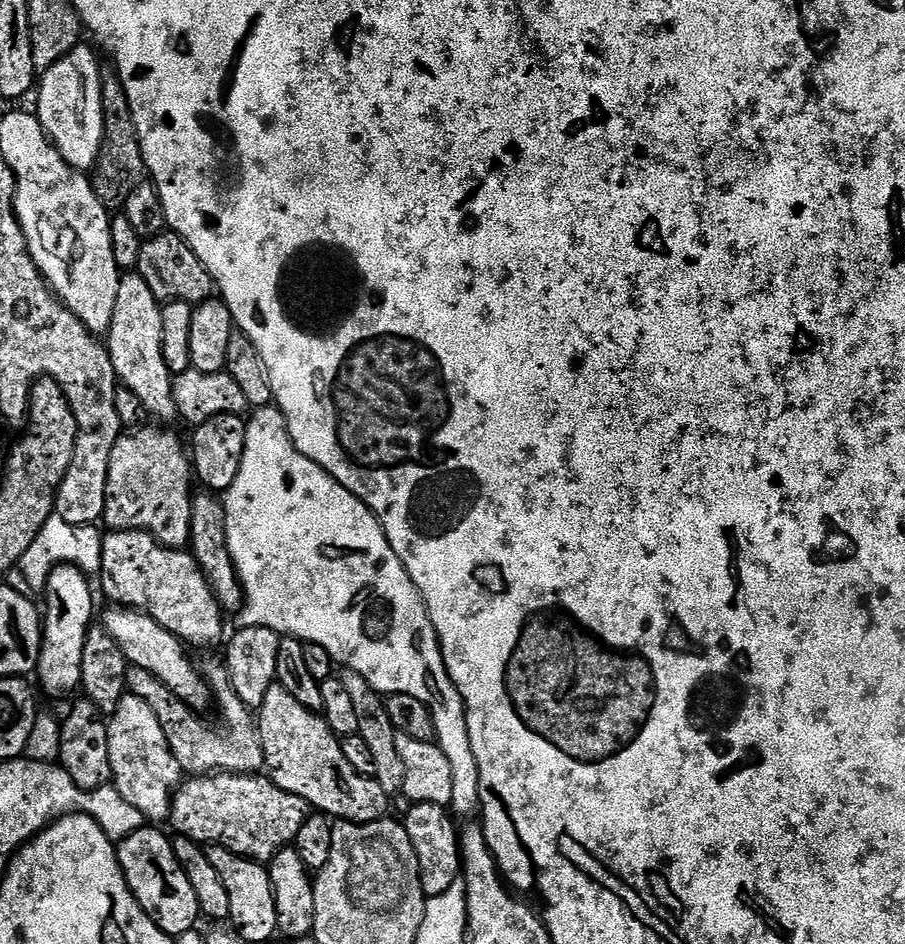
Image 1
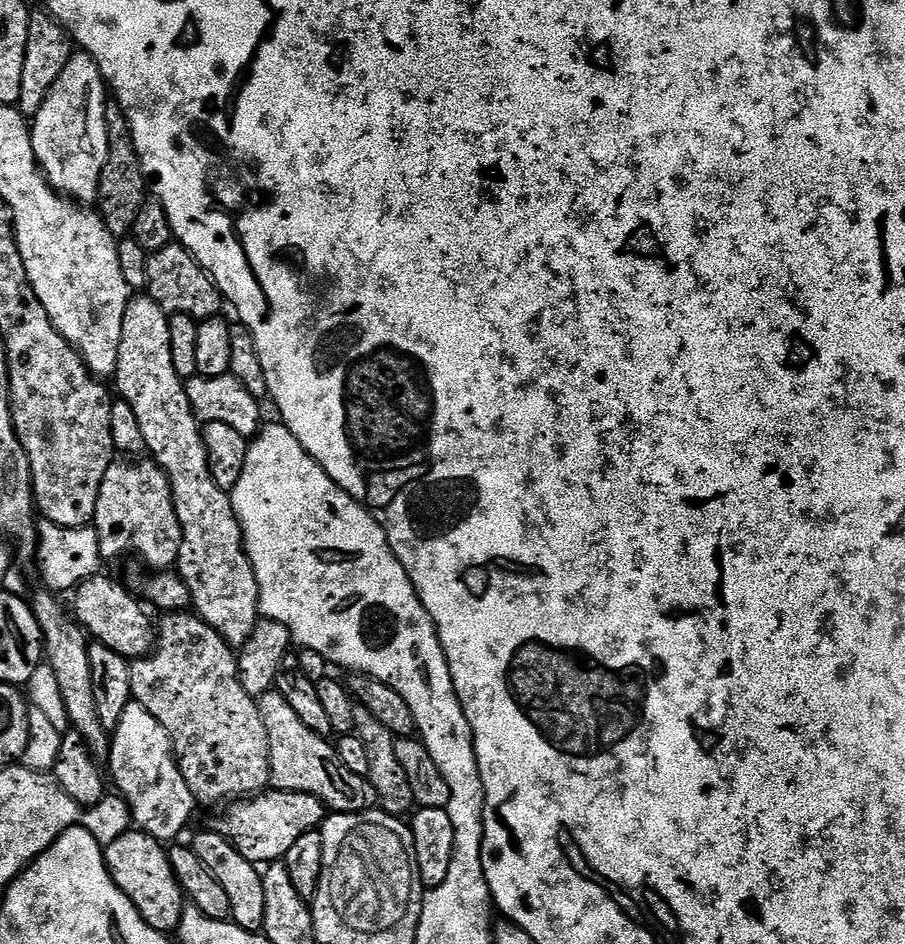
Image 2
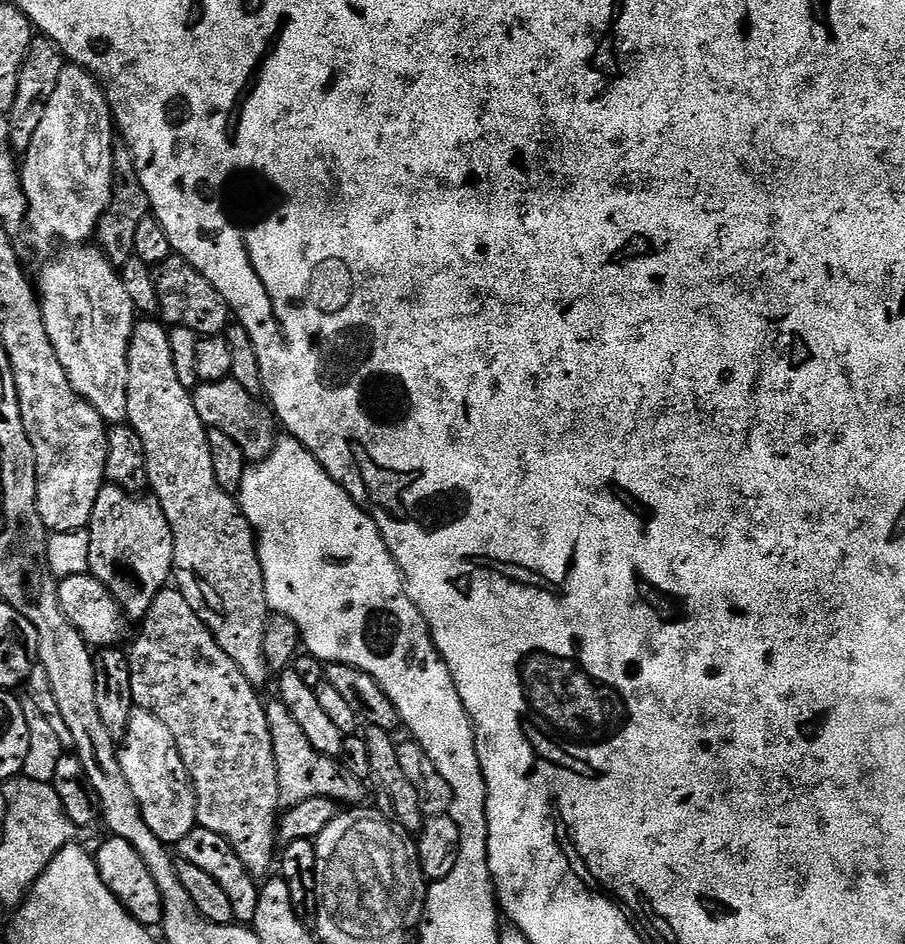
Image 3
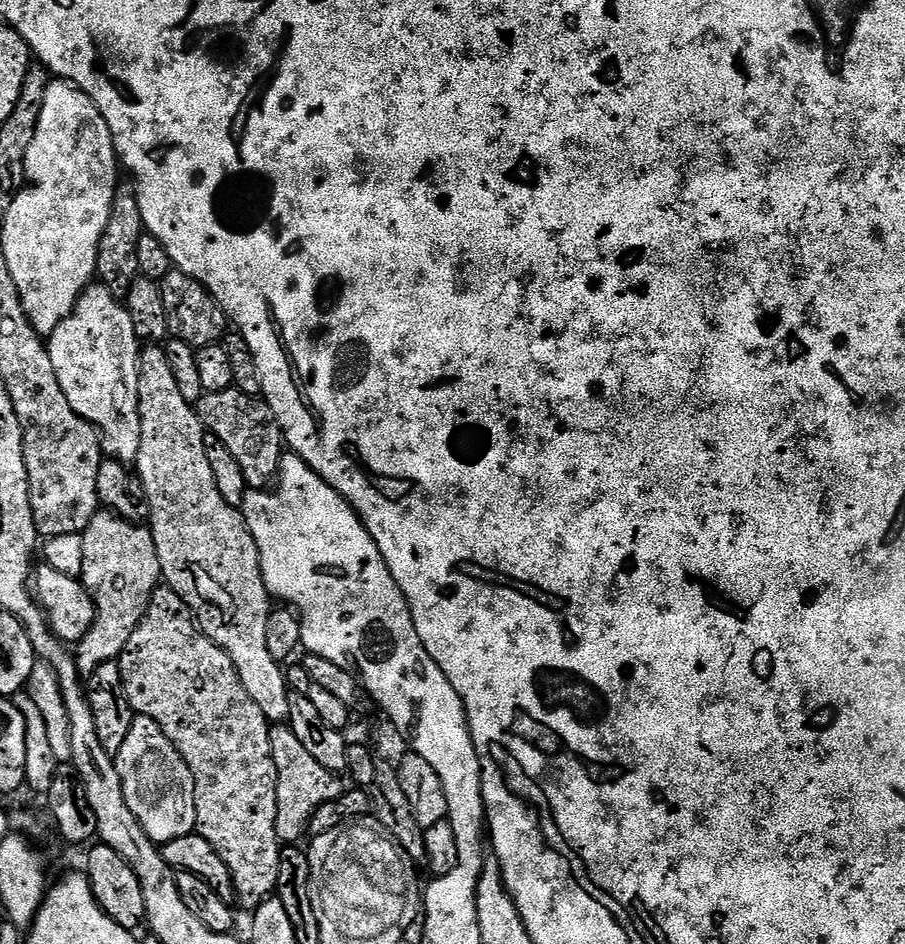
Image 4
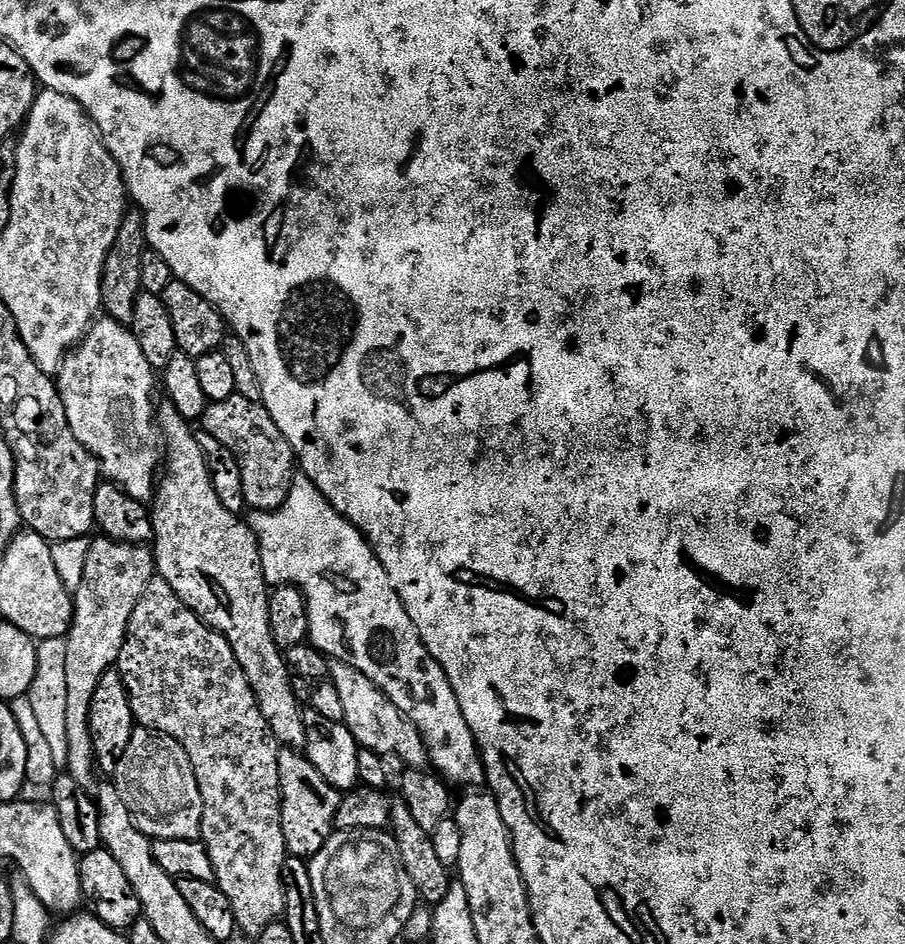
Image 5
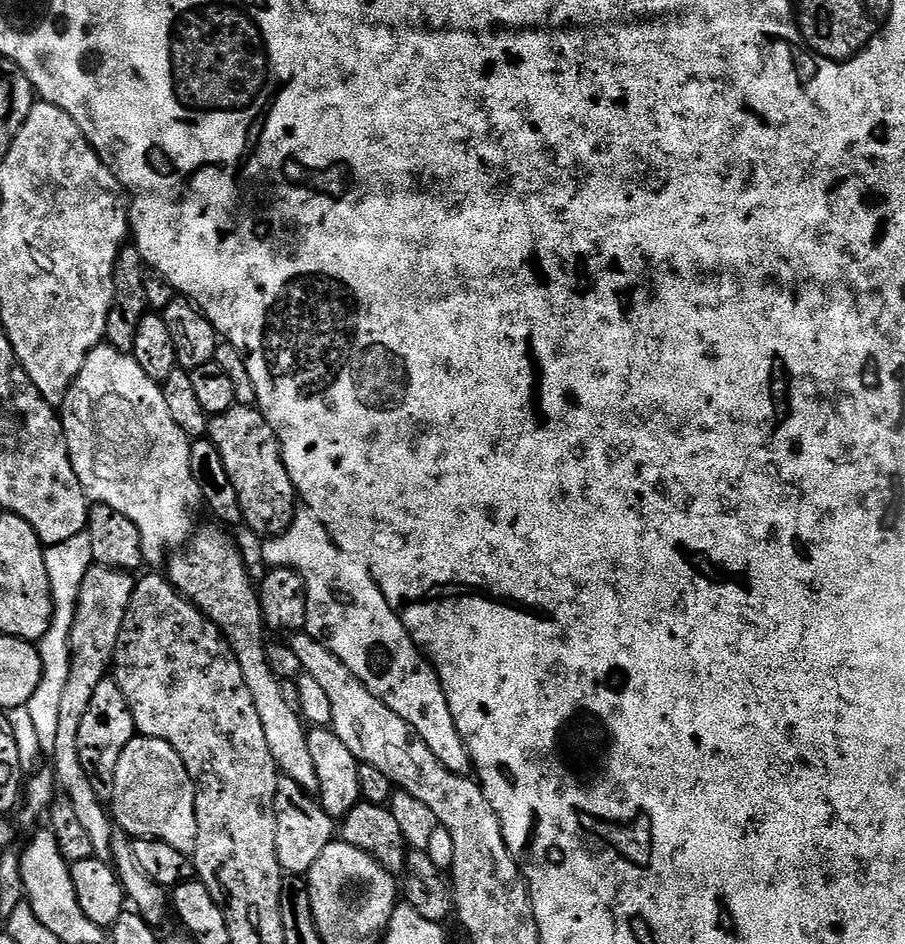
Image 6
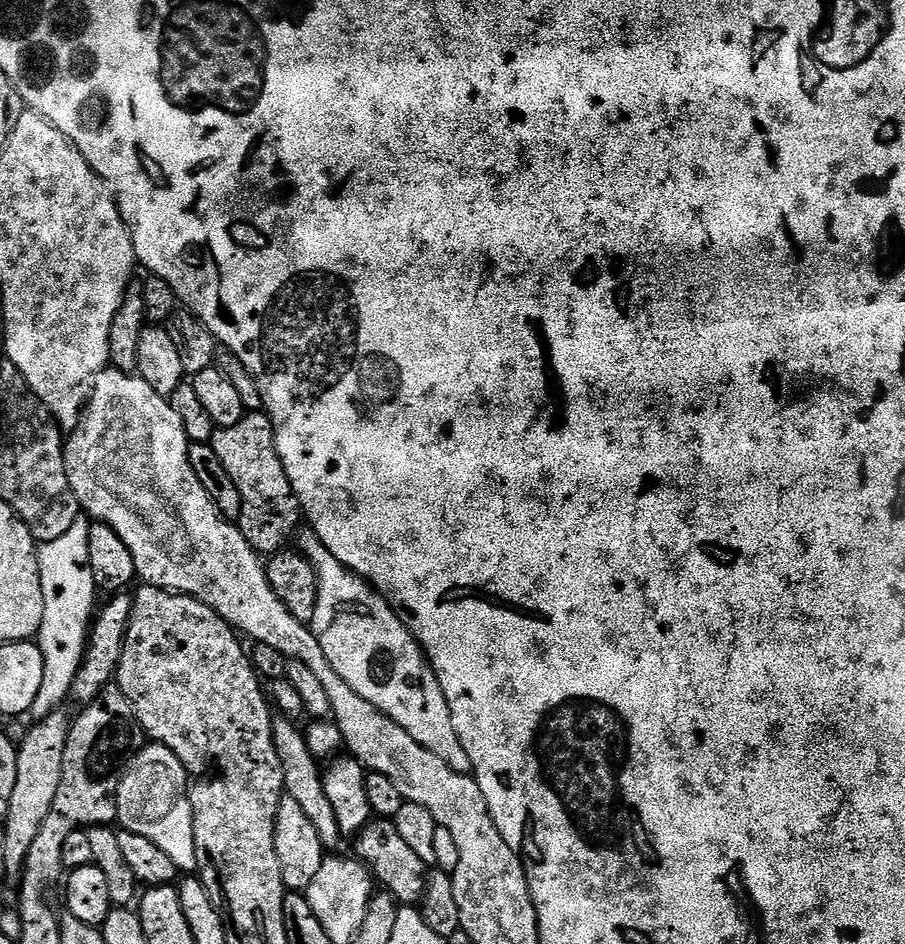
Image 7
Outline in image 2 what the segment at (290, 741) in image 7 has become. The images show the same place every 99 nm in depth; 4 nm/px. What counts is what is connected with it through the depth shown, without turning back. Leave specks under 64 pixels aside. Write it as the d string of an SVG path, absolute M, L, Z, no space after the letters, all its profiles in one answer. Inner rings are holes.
M136 294L129 299L126 316L122 318L122 342L118 346L118 366L114 377L115 391L119 399L127 402L130 410L134 410L134 418L138 418L138 426L142 426L147 455L159 464L172 487L174 510L182 526L182 550L175 567L188 593L192 595L191 607L195 615L216 629L228 644L239 646L248 641L256 621L261 619L258 578L250 558L244 553L244 535L234 514L232 497L225 489L218 487L210 474L201 421L192 412L184 389L185 381L181 380L178 370L174 370L174 358L170 358L168 318L169 313L164 312L162 306L158 306L158 302L151 300L147 294Z

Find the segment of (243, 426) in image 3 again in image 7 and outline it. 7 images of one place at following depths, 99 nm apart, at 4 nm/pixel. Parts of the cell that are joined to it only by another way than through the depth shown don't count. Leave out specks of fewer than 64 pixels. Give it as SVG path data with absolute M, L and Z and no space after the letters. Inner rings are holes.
M263 411L248 412L238 426L217 428L210 441L214 454L218 454L226 474L234 478L242 498L238 527L257 554L275 554L285 547L288 539L297 535L302 524L300 503L290 486L290 478L282 466L276 449L276 432L272 421Z

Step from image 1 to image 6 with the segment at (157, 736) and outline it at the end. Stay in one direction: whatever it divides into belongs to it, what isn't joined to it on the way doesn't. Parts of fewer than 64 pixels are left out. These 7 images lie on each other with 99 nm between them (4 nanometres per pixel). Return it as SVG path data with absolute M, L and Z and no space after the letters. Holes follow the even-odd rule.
M138 734L126 750L122 750L122 758L118 758L118 770L114 774L110 812L115 823L129 837L161 840L179 852L192 854L196 851L196 784L174 746L165 740Z

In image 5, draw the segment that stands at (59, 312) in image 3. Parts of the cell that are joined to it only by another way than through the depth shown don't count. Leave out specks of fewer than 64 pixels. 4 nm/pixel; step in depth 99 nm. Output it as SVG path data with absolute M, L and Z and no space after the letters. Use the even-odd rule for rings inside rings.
M107 318L93 323L83 340L68 353L58 373L60 397L66 406L66 418L74 436L91 456L100 463L105 481L117 484L135 500L151 501L158 487L158 473L162 468L162 433L156 422L156 408L152 404L152 376L154 369L125 325Z

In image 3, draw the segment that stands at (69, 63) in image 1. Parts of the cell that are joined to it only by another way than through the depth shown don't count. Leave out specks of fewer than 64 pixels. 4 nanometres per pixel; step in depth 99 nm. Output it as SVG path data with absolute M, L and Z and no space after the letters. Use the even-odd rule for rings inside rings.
M84 66L64 67L54 94L50 94L48 104L40 113L38 130L34 130L34 138L22 156L20 183L24 186L26 201L26 228L32 231L34 243L56 244L61 240L64 246L84 246L95 237L98 222L112 200L112 132L114 136L108 97L96 77Z

